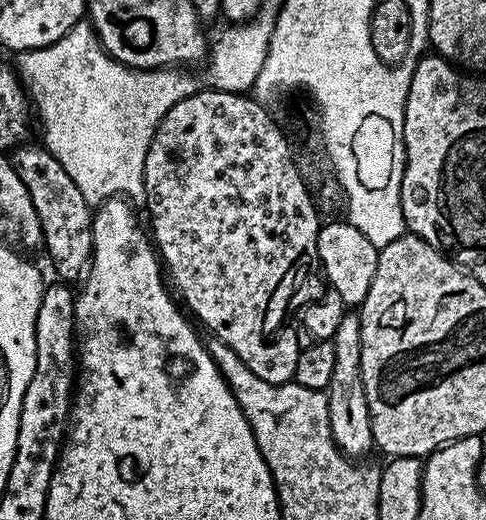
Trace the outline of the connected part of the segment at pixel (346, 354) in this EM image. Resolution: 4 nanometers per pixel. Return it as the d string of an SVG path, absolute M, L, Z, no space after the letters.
M347 312L337 327L333 339L335 353L333 380L329 380L325 391L329 400L329 426L333 440L342 454L352 460L367 456L375 446L373 424L369 412L369 400L365 396L365 384L361 372L361 324L358 313Z

